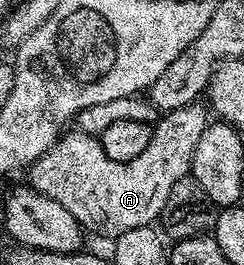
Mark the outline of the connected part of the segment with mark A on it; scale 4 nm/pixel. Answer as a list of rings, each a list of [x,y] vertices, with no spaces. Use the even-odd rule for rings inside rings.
[[[200,102],[190,103],[187,107],[162,114],[153,127],[147,149],[139,153],[137,160],[132,159],[124,165],[111,161],[111,157],[103,153],[100,138],[80,133],[62,134],[57,144],[28,168],[28,186],[51,197],[51,201],[59,201],[59,205],[68,209],[71,217],[75,217],[89,233],[94,231],[97,235],[116,237],[131,229],[156,224],[175,181],[190,174],[195,145],[199,145],[199,137],[203,137],[207,125],[206,108],[201,106]],[[144,163],[145,175],[121,175],[123,167],[125,171],[133,171]]]

